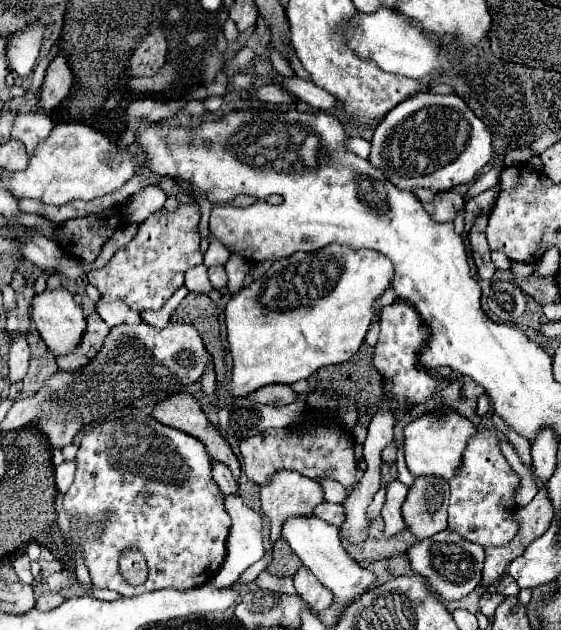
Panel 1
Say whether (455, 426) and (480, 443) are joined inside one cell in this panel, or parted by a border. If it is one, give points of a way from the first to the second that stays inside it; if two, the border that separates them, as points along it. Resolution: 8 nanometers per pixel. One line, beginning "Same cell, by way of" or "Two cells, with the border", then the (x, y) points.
Two cells, with the border (448, 481), (455, 477), (455, 474), (462, 467), (462, 455), (465, 451), (465, 446), (469, 438), (474, 436), (478, 430)

